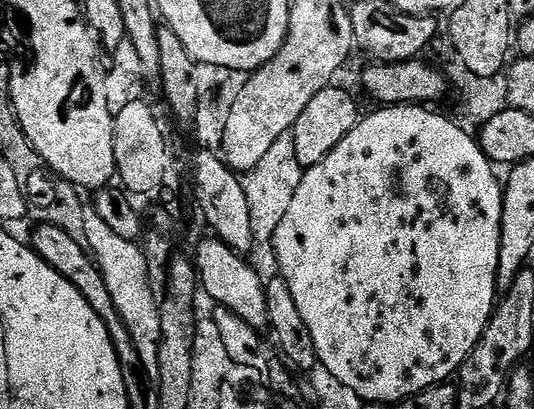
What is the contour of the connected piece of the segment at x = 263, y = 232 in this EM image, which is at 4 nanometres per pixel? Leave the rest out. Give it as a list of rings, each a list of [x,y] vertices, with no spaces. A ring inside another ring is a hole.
[[[291,132],[278,137],[270,147],[266,157],[259,162],[254,170],[250,171],[244,179],[244,192],[250,210],[253,250],[250,262],[258,277],[265,285],[279,278],[276,251],[273,249],[273,233],[276,232],[279,221],[285,216],[286,209],[290,207],[293,195],[301,184],[304,168],[298,164],[297,153],[294,152],[294,141]]]

